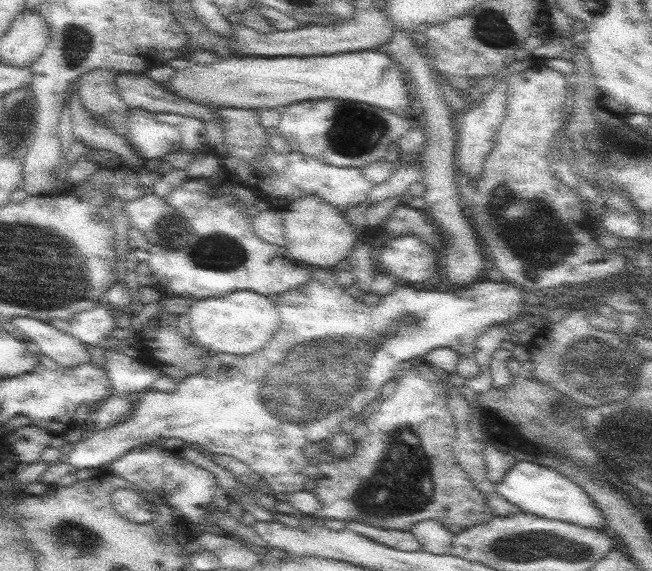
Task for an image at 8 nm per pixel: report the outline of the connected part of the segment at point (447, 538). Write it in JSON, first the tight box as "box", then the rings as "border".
{"box":[409,520,454,555],"border":[[[439,520],[418,521],[409,531],[422,543],[424,551],[442,555],[452,550],[454,534]]]}

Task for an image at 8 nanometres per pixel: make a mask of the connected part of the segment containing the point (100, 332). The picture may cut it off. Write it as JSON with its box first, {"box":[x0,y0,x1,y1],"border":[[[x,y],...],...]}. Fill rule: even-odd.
{"box":[69,301,117,347],"border":[[[105,301],[69,320],[69,333],[92,347],[114,332],[117,316]]]}

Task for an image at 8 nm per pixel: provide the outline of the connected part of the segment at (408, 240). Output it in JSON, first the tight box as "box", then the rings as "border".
{"box":[376,235,438,286],"border":[[[416,235],[400,236],[385,244],[380,260],[376,273],[389,273],[406,286],[430,280],[438,270],[435,252]]]}

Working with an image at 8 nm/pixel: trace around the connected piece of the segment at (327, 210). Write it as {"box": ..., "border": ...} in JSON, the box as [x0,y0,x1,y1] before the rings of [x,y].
{"box":[283,194,359,269],"border":[[[315,194],[295,200],[288,210],[283,212],[286,235],[286,258],[310,265],[318,269],[334,269],[338,262],[347,259],[354,251],[359,237],[346,217],[344,210],[338,210]]]}

